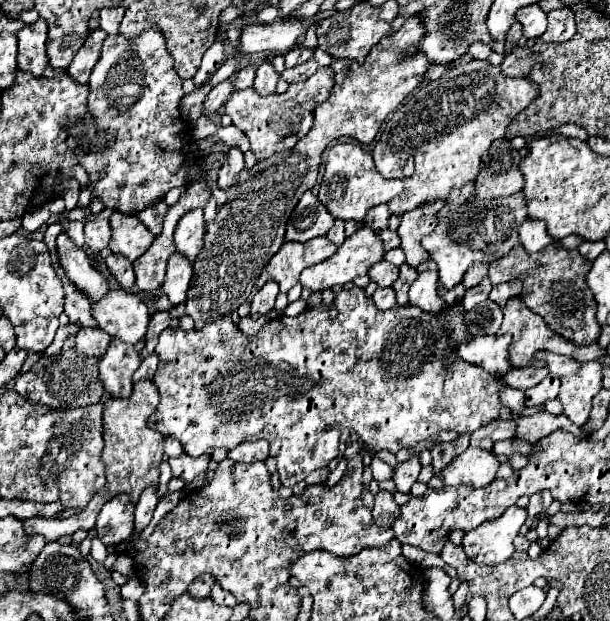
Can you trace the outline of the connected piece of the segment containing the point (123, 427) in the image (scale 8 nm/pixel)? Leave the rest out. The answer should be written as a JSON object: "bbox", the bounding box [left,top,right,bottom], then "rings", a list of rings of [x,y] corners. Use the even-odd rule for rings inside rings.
{"bbox":[24,381,164,543],"rings":[[[138,381],[134,383],[134,391],[128,399],[116,399],[108,397],[104,403],[104,451],[102,461],[106,465],[106,485],[94,495],[94,499],[88,503],[88,507],[82,513],[72,515],[68,519],[44,519],[44,517],[32,517],[24,521],[24,531],[28,535],[42,535],[46,543],[56,541],[60,535],[72,535],[74,531],[92,529],[96,523],[96,517],[103,505],[112,499],[114,495],[128,493],[132,503],[138,503],[138,497],[142,489],[146,489],[150,483],[158,481],[158,463],[164,457],[164,437],[154,433],[148,427],[148,417],[154,413],[160,397],[156,391],[156,385],[152,381]]]}

